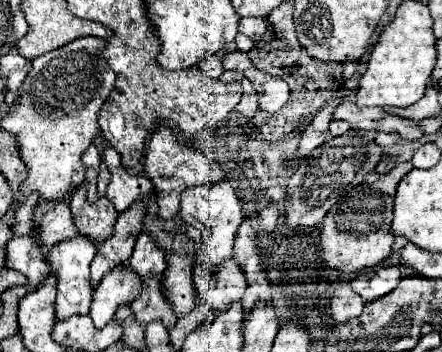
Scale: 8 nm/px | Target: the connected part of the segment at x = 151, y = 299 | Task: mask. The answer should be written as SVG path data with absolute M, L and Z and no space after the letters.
M149 276L143 282L143 292L141 298L135 300L135 304L131 304L133 308L133 316L139 324L149 324L153 320L161 320L165 324L165 328L173 328L177 318L169 306L169 302L163 296L161 290L161 276Z

